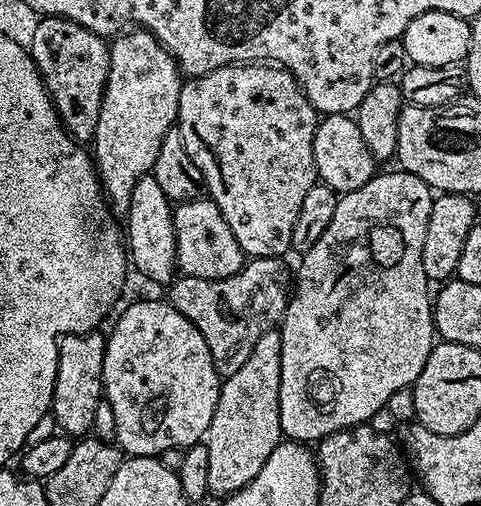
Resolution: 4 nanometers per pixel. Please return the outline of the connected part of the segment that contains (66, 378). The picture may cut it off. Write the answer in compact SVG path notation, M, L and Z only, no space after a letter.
M104 332L69 333L62 337L61 344L57 346L57 374L53 388L53 407L51 415L57 420L56 428L70 439L80 439L90 432L95 423L95 410L103 400L101 380L103 379L103 355L107 337Z

